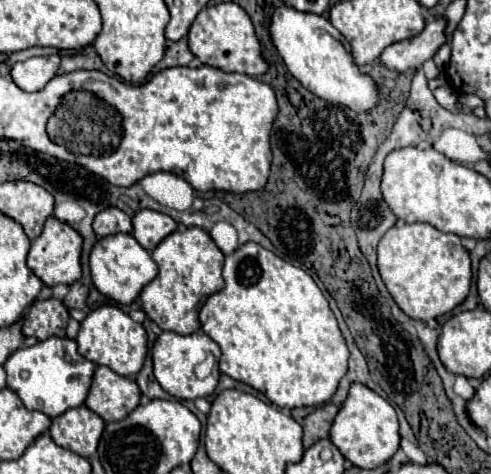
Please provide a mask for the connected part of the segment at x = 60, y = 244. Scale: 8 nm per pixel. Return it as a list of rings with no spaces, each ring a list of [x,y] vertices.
[[[49,217],[45,221],[45,227],[43,227],[43,233],[31,243],[31,249],[29,249],[29,255],[27,255],[27,267],[47,285],[47,287],[55,287],[59,283],[65,283],[65,285],[73,285],[75,281],[81,279],[81,263],[79,263],[79,257],[81,257],[81,237],[79,233],[55,219],[55,217]]]

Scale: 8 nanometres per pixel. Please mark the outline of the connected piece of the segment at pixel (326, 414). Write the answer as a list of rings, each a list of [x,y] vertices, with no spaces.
[[[327,403],[323,407],[317,407],[313,413],[305,417],[305,423],[303,423],[303,447],[305,449],[311,447],[315,441],[325,439],[329,435],[329,427],[337,411],[339,411],[337,405]]]

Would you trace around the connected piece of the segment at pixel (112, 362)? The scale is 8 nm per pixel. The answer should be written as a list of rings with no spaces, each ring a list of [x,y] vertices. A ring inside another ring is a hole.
[[[103,305],[91,311],[85,321],[81,321],[77,335],[79,353],[95,365],[105,365],[123,377],[133,377],[141,371],[147,355],[147,333],[141,323],[131,321],[131,317],[113,305]]]

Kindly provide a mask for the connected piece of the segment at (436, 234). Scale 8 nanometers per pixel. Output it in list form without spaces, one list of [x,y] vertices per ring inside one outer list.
[[[429,223],[393,225],[377,247],[377,267],[381,279],[399,305],[411,319],[437,319],[461,305],[471,285],[471,259],[461,239],[453,233],[441,233]]]

